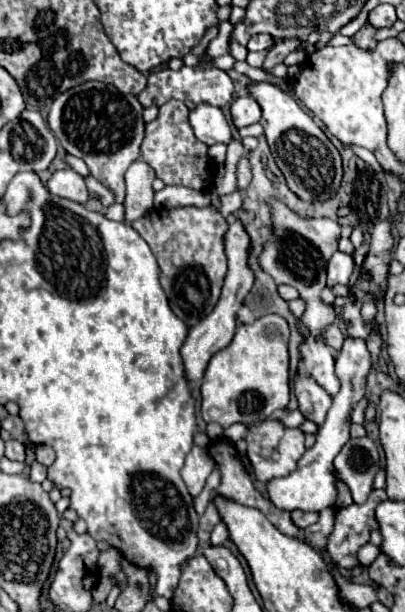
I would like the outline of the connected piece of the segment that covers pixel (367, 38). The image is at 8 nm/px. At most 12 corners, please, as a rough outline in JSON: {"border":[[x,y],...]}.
{"border":[[366,25],[354,35],[364,49],[374,47],[374,27]]}

